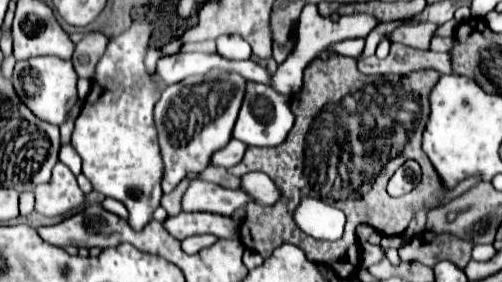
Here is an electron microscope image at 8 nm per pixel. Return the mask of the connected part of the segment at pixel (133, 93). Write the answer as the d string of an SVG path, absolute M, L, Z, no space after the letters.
M138 20L108 42L106 52L98 62L92 90L74 120L70 140L82 158L82 174L90 180L94 190L120 200L128 208L128 224L134 230L142 230L152 220L152 212L160 206L162 196L162 156L152 120L154 102L162 88L144 66L150 34L150 22Z

